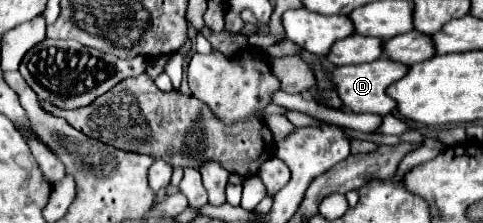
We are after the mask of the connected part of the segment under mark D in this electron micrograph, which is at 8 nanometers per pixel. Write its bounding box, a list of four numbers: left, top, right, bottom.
[333,58,409,116]

